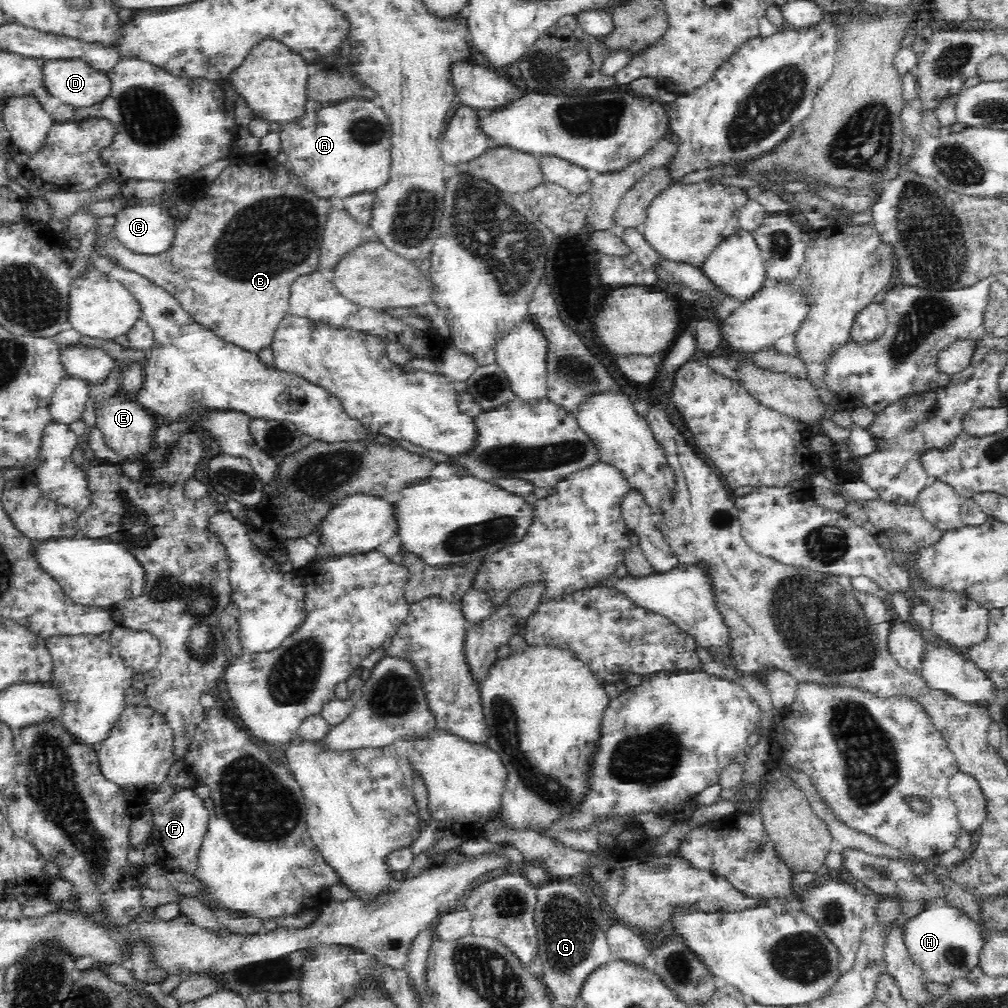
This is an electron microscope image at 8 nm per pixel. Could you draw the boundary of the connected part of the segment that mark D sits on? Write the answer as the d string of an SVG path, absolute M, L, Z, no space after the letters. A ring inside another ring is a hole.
M48 59L42 63L42 78L48 95L59 98L65 104L71 104L74 108L90 106L99 100L110 90L110 79L105 73L94 70L86 61Z

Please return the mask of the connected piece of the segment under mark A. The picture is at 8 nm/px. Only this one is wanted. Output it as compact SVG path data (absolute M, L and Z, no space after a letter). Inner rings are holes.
M354 95L336 102L309 100L302 115L281 123L280 128L281 146L288 155L286 162L298 175L302 185L318 196L341 203L354 194L375 194L390 180L392 123L377 100Z

